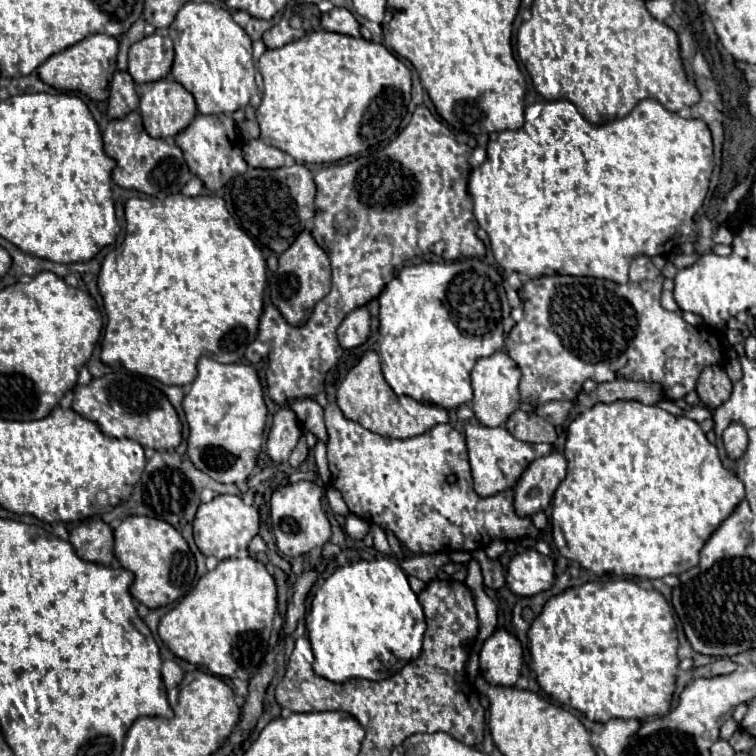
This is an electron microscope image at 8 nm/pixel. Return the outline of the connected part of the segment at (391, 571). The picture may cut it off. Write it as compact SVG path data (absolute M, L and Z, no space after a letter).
M358 560L334 570L316 592L306 616L306 630L314 652L314 672L326 680L342 684L350 678L382 680L416 660L422 650L426 620L416 594L410 590L406 572L392 560Z

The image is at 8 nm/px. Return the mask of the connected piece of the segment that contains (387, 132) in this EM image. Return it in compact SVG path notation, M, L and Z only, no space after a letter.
M326 30L310 32L282 48L266 50L258 60L258 70L264 80L262 104L256 110L260 140L284 150L298 164L338 162L368 150L376 142L392 140L400 128L404 106L411 99L410 70L392 52L382 44L364 38L342 36Z

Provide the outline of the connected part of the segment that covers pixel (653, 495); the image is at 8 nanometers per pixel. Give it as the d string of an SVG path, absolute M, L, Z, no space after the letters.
M612 402L612 404L594 404L590 410L582 412L578 418L574 418L568 426L568 440L564 446L564 456L568 460L568 474L560 482L560 486L554 492L552 500L552 536L554 544L558 546L560 554L568 560L578 562L586 570L594 572L596 576L642 576L642 578L664 578L668 574L682 574L690 568L694 568L700 560L700 550L712 536L712 532L734 512L734 508L744 500L744 484L738 480L736 474L726 470L720 462L718 450L714 444L708 442L706 434L702 432L700 424L686 418L686 416L674 416L658 406L646 406L642 402Z

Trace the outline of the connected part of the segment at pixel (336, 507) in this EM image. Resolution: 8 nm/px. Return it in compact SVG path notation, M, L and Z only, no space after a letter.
M328 488L326 498L328 498L330 508L332 508L336 514L340 514L340 516L348 516L348 514L350 514L350 510L348 510L348 506L346 506L346 502L342 500L342 496L340 496L340 492L338 492L338 490Z

